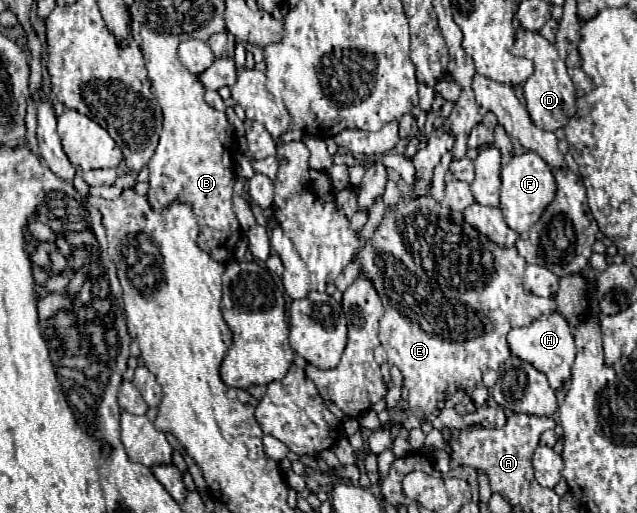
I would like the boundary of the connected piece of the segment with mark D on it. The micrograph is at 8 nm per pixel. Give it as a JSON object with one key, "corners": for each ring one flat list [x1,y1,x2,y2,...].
{"corners":[[518,29,516,41,512,47,512,55,526,57,534,61,534,73,532,77,524,83,524,99,528,113,536,127,546,129,546,131,556,131,568,123,568,119,576,113,576,95,574,95,574,83,570,75,566,73,564,61,558,57,556,47,544,39,538,31,528,31,528,29]]}

